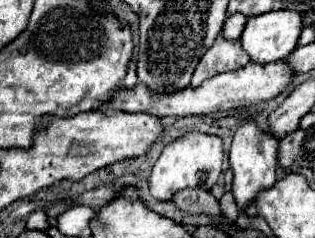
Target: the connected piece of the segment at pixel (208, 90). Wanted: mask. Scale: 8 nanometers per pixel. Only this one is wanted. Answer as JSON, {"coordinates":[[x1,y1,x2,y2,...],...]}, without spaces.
{"coordinates":[[274,61,274,63,248,63,246,67,220,73,198,89,182,89,182,93,174,93,174,97,154,97,146,89,146,85,138,83,132,91,118,91,114,93,114,101,108,107,122,109,122,111,142,111,150,113,154,117,186,117,186,115,208,115,216,111,226,111,234,107,248,107,248,105,258,105,262,101,274,99,280,93,286,91,294,81,294,73,286,61]]}

